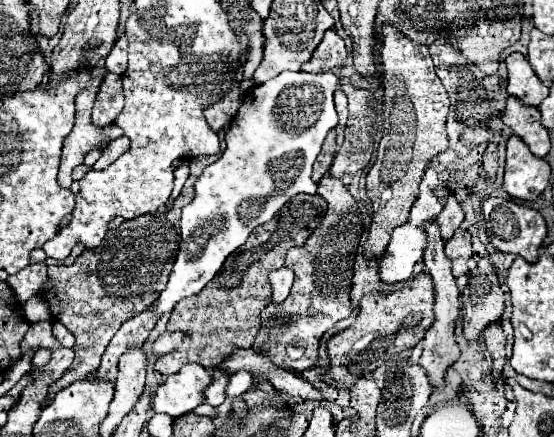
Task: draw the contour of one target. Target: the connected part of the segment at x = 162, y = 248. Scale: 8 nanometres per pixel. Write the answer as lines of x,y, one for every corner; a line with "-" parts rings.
196,156
188,160
190,176
174,200
174,206
160,214
146,214
134,220
126,220
118,228
112,228
98,248
84,250
72,266
48,266
48,282
40,290
46,298
54,320
60,320
74,336
74,362
70,370
50,384
46,400
72,382
88,378
100,366
100,358
118,332
122,322
148,310
156,302
168,282
172,262
180,242
180,210
194,198
194,182
202,170
218,156

